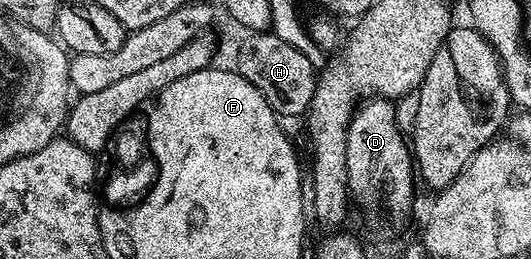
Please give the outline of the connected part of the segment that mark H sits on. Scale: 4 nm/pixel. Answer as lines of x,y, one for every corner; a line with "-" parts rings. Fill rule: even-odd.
272,31
248,34
239,50
235,71
261,93
263,99
267,99
267,103
273,108
273,112
282,118
297,117
300,113
301,116
308,114
319,71
302,52
295,51
288,43
283,43

